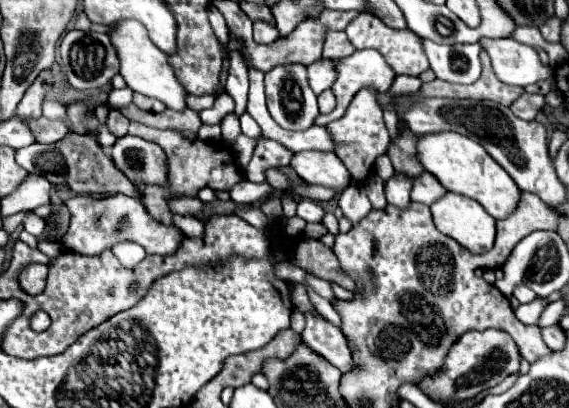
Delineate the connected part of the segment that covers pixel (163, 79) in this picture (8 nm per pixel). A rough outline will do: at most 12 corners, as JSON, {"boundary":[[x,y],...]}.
{"boundary":[[138,21],[110,39],[132,91],[186,111],[188,91]]}

